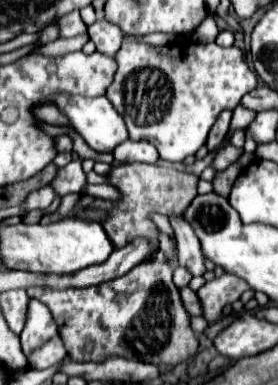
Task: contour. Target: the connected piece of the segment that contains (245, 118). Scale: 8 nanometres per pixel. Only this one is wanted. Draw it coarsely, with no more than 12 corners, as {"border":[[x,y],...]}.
{"border":[[238,105],[230,123],[228,137],[230,141],[232,133],[244,129],[254,121],[256,113]]}

